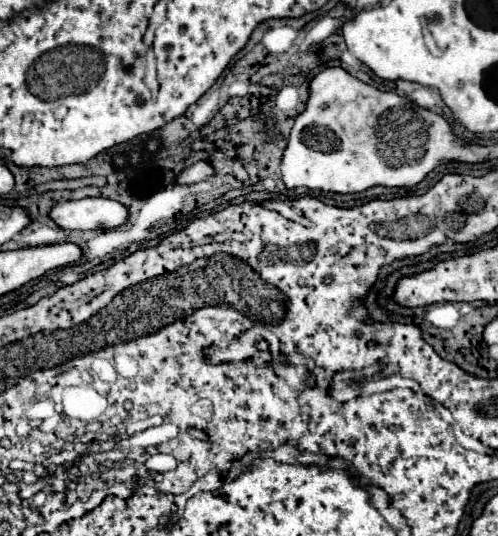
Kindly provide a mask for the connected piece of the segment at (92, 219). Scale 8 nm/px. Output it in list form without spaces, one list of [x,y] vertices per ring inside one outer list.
[[[82,198],[60,202],[52,208],[50,218],[68,230],[110,230],[128,222],[128,208],[108,198]]]

